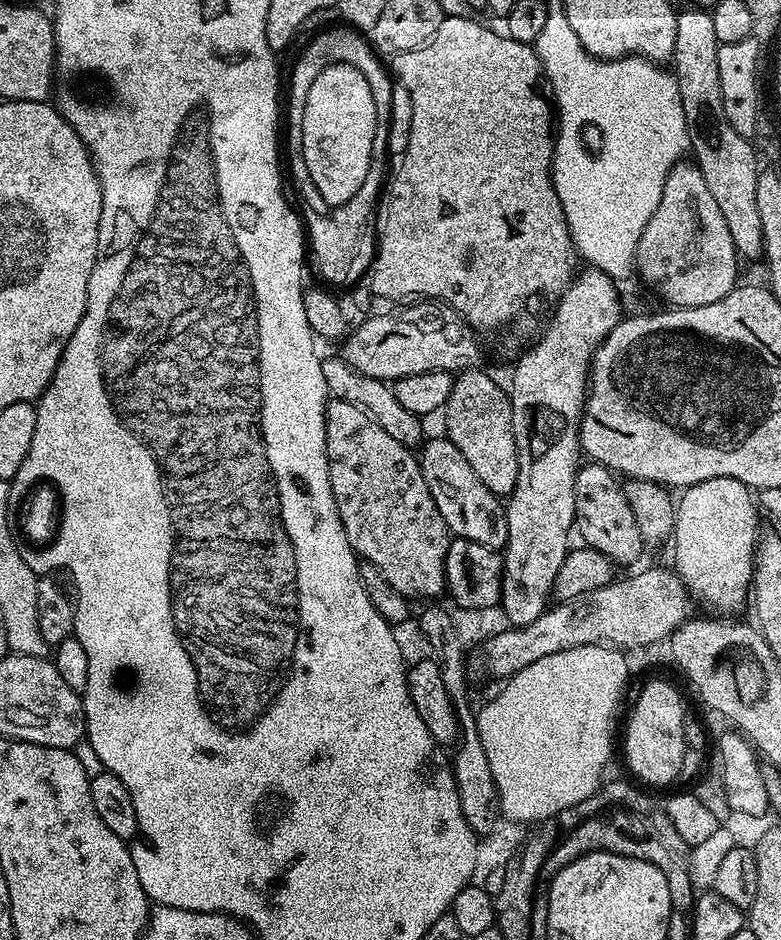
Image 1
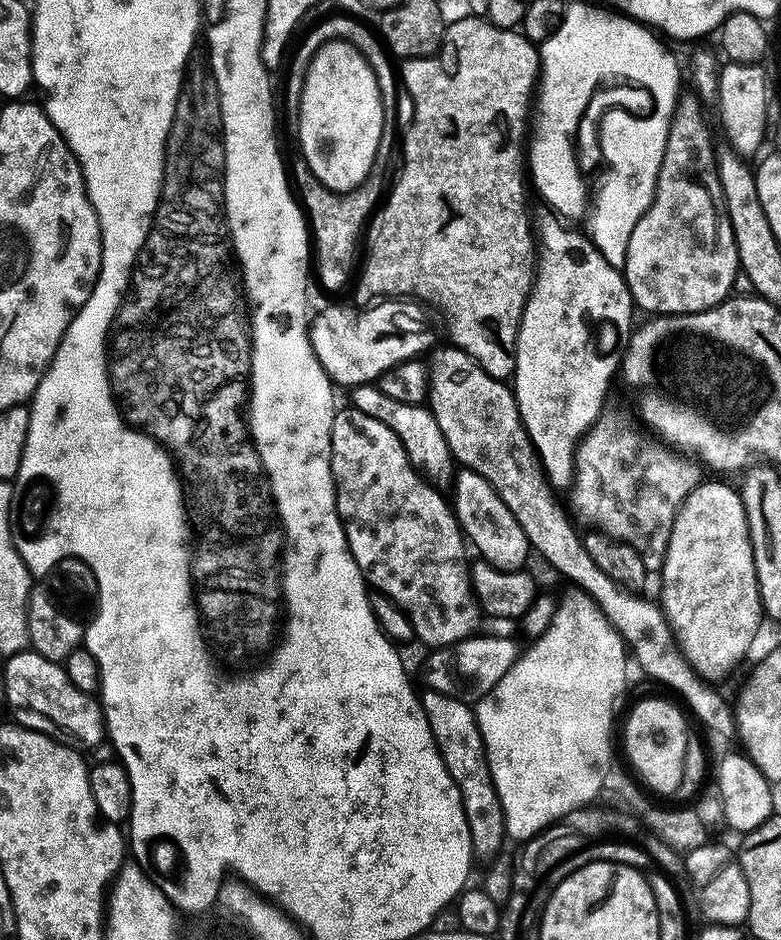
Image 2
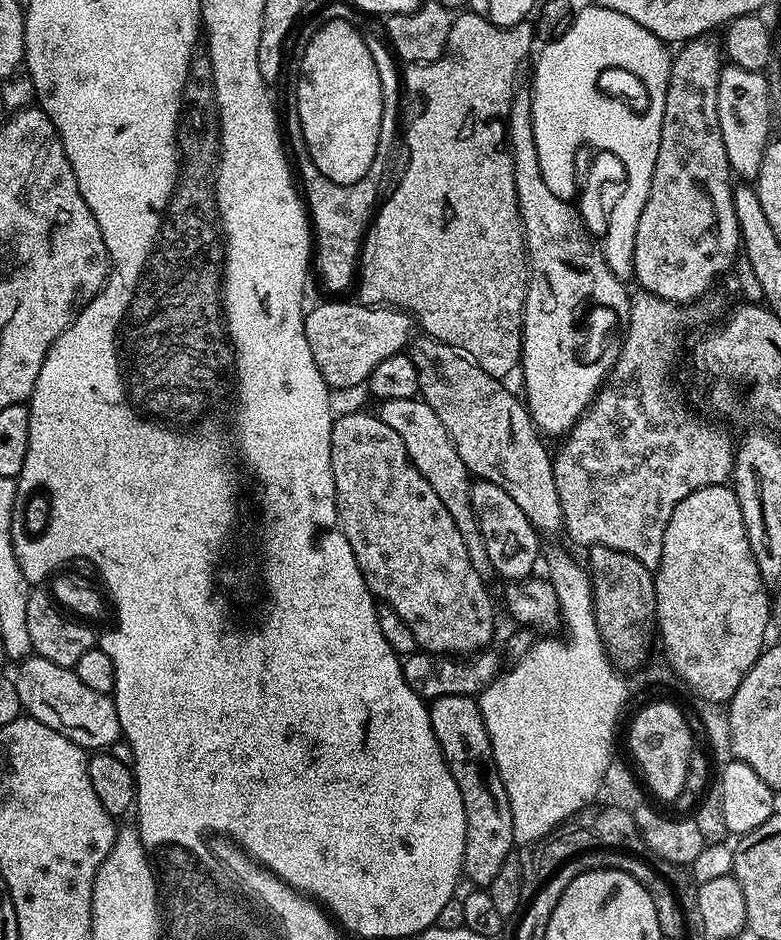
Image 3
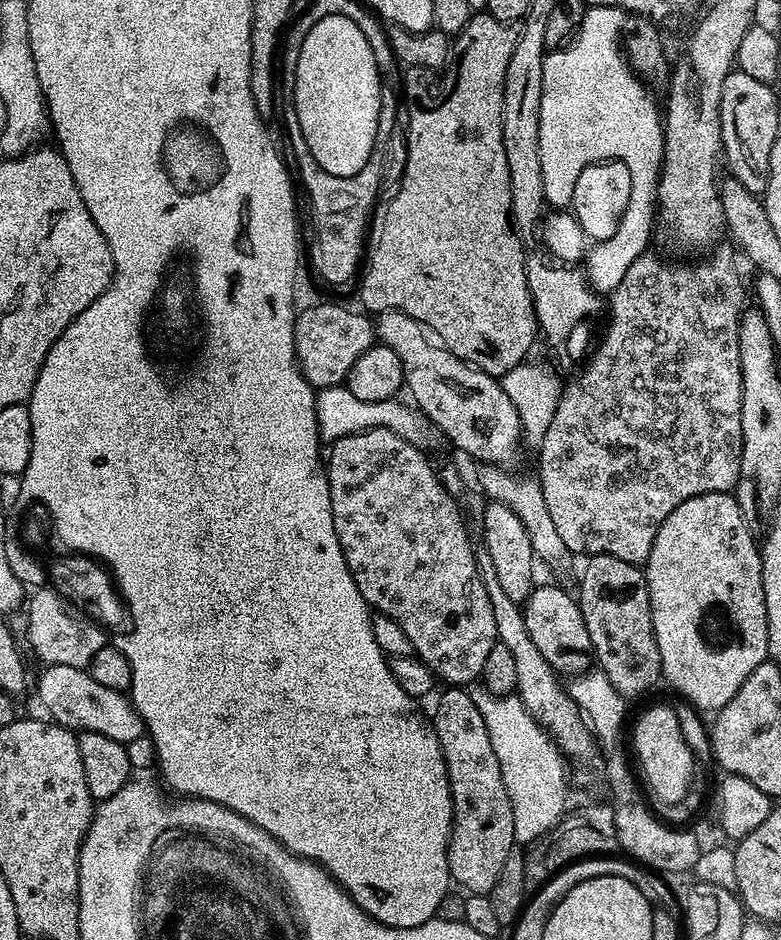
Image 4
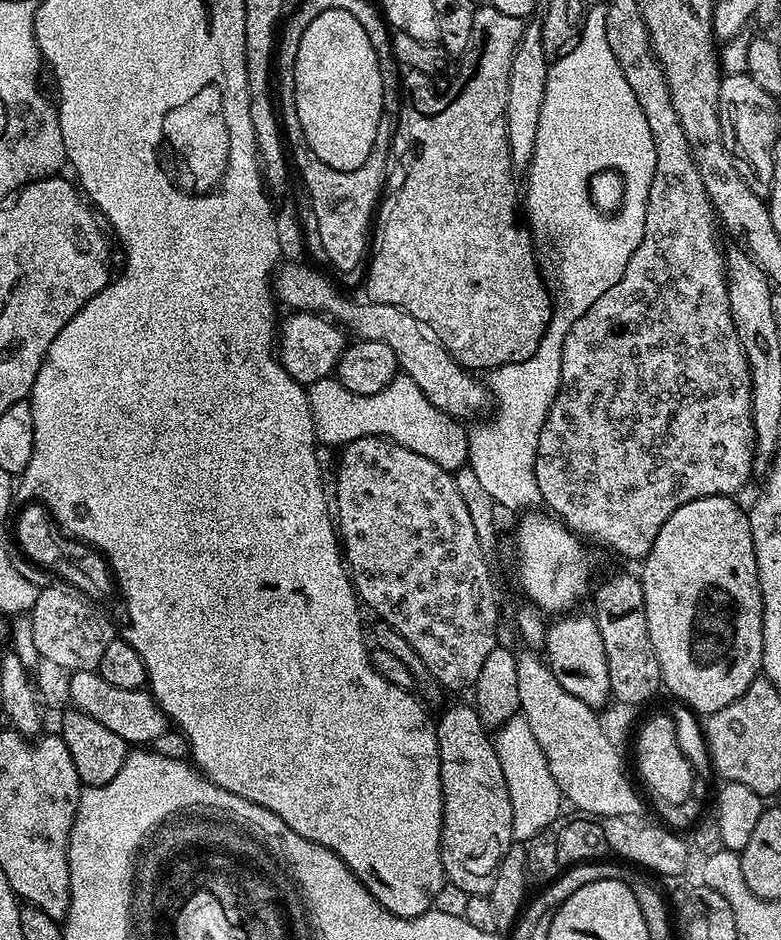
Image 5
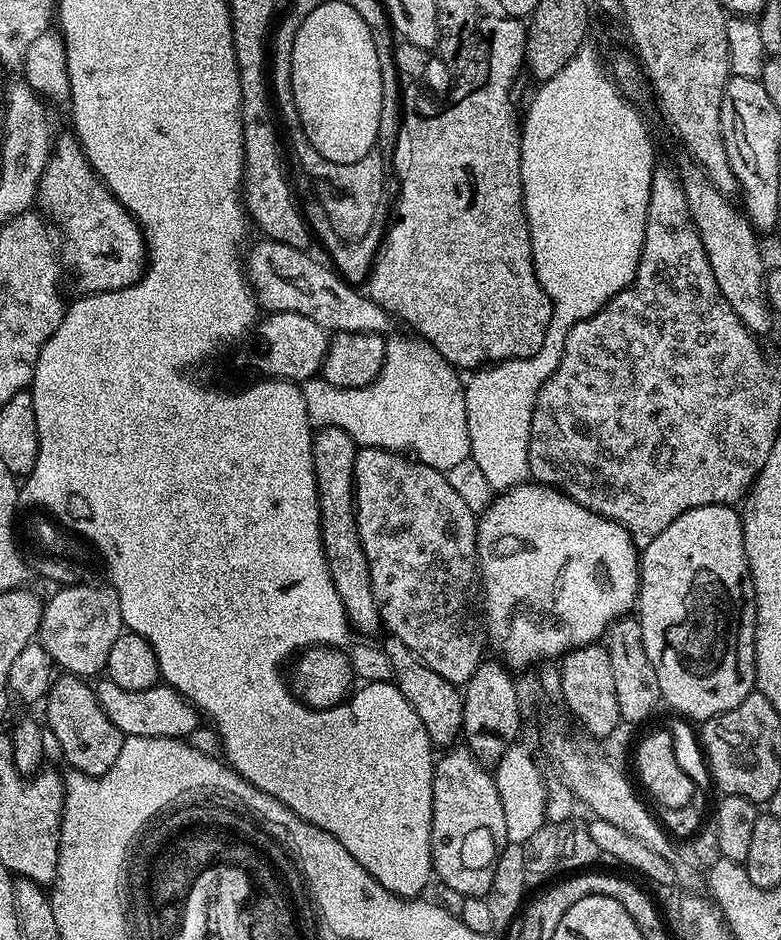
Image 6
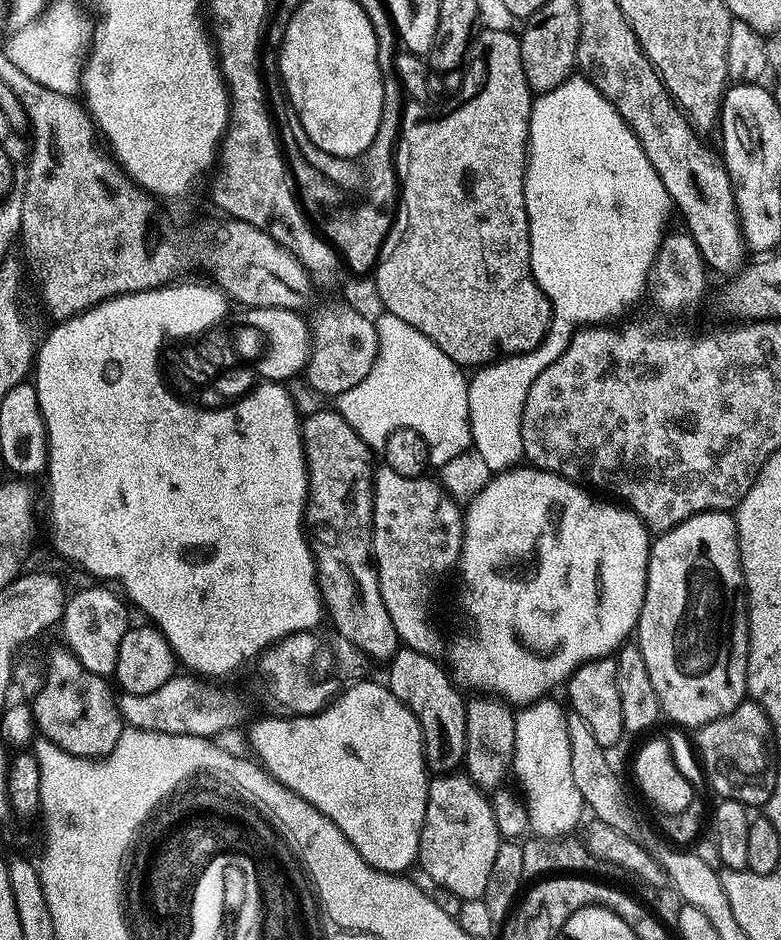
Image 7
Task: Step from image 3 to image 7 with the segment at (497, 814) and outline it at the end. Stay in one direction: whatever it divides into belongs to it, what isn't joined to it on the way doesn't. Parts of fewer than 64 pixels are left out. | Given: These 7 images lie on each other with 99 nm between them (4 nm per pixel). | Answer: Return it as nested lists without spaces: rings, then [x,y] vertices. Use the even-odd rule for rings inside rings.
[[[436,774],[429,779],[418,868],[429,876],[432,884],[454,890],[460,900],[481,899],[501,842],[492,801],[468,775]]]

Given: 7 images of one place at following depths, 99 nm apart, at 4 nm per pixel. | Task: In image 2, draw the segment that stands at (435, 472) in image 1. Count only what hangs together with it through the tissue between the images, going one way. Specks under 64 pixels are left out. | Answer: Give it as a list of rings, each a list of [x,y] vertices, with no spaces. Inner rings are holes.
[[[461,467],[451,481],[452,496],[450,503],[452,511],[456,513],[456,521],[460,523],[460,530],[464,533],[467,543],[472,544],[483,559],[504,571],[519,571],[530,553],[530,545],[525,532],[518,525],[517,519],[510,512],[510,508],[503,502],[496,488],[490,486],[482,474],[474,470]]]

